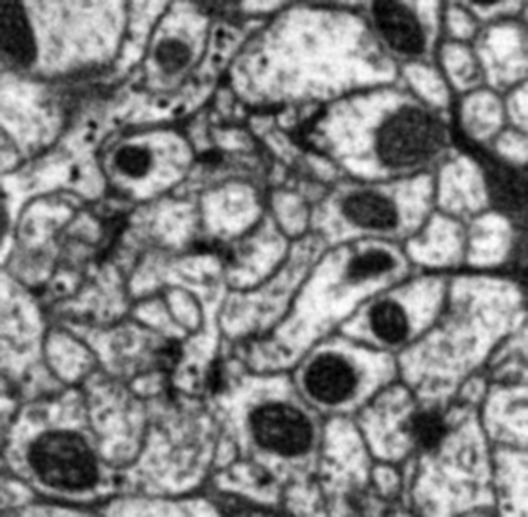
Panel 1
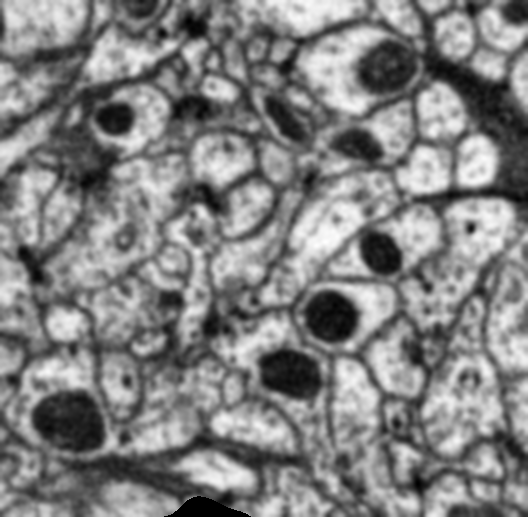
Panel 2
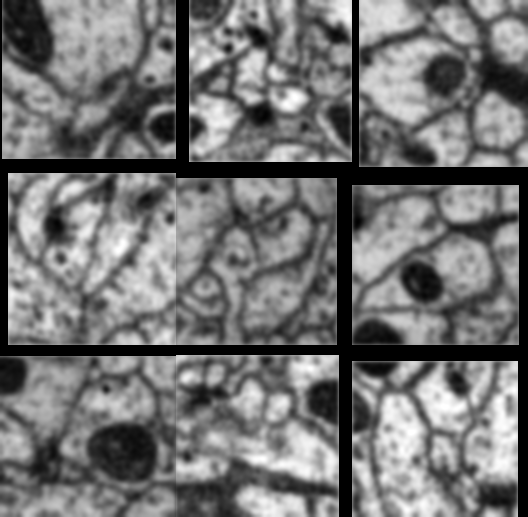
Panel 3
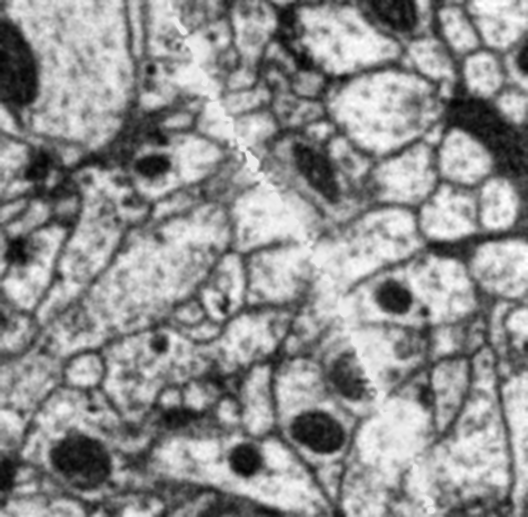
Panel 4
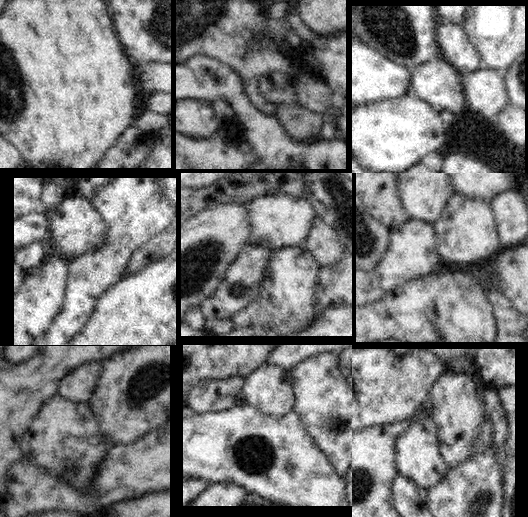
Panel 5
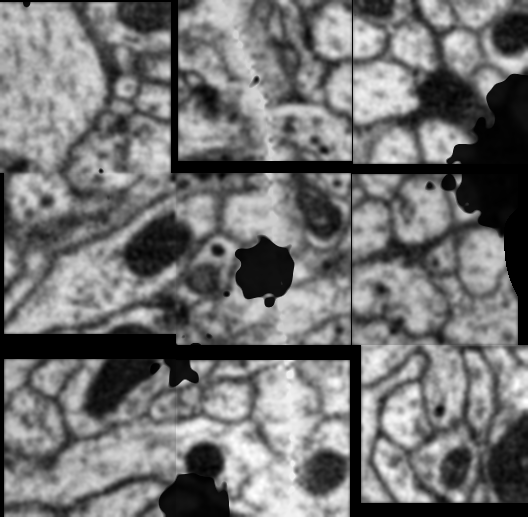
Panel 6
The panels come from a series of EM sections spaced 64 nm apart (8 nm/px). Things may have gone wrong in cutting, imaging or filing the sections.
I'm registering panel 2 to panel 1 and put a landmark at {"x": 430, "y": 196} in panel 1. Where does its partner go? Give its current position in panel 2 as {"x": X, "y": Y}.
{"x": 409, "y": 123}

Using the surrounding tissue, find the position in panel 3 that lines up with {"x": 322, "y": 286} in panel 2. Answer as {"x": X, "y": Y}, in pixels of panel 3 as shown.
{"x": 365, "y": 315}

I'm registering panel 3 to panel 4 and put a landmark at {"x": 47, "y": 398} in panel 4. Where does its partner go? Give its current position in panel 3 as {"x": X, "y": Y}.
{"x": 82, "y": 388}

